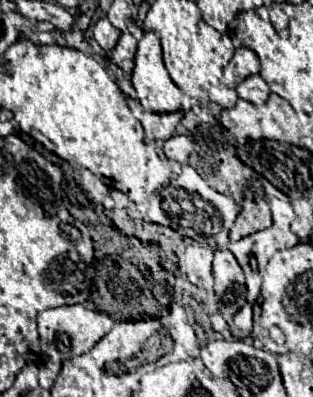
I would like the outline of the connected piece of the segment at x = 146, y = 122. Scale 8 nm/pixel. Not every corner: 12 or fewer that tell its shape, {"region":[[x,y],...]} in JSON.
{"region":[[132,104],[134,116],[154,140],[168,140],[182,114],[152,114]]}

